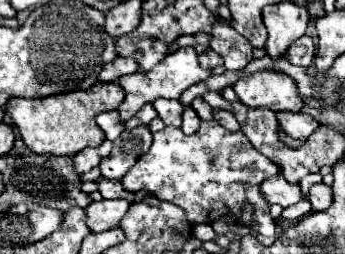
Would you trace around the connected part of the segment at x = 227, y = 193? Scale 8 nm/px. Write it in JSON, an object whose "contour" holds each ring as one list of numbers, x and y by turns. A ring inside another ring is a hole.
{"contour":[[203,121,201,129,185,135,177,127,165,127,153,133,149,151,121,179,123,187,131,193,143,189,161,201,179,205,189,223,211,223,221,217,239,219,239,207,249,201,255,207,255,223,251,225,263,237,275,237,275,221,269,215,269,205,259,193,259,183,277,175,277,165,265,155,257,153,249,139,239,131,231,133,217,121]]}

